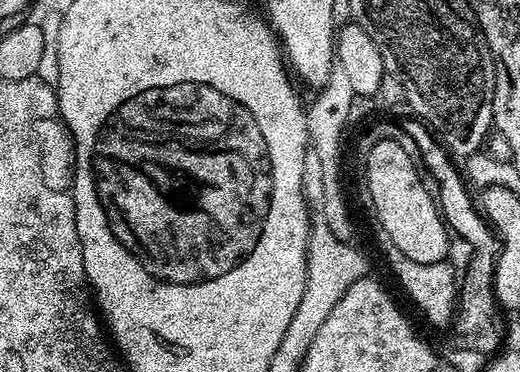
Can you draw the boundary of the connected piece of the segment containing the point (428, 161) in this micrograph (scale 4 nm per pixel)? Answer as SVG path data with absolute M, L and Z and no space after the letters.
M419 119L405 120L402 127L406 131L406 135L410 135L410 139L414 139L414 143L418 143L418 151L424 160L423 168L428 169L430 175L434 175L434 179L438 179L438 187L434 193L438 198L440 216L443 217L445 225L455 236L466 239L466 243L472 245L472 258L458 281L458 308L455 317L452 318L451 336L464 341L464 345L470 347L487 351L499 350L503 346L500 344L504 341L504 321L496 314L498 302L494 275L496 274L498 238L482 216L473 194L472 197L468 194L469 186L458 168L457 162L450 156L449 150L438 140L437 134Z

